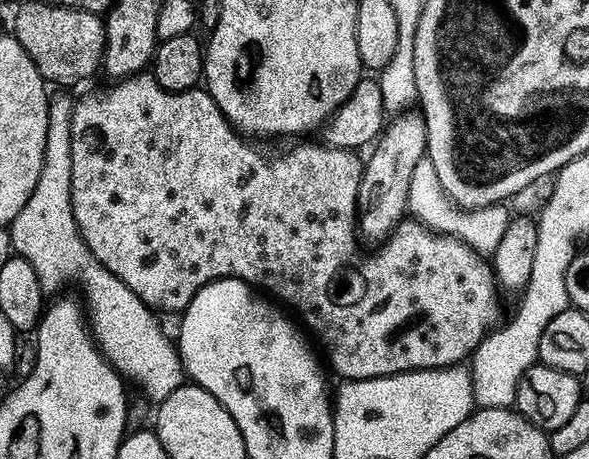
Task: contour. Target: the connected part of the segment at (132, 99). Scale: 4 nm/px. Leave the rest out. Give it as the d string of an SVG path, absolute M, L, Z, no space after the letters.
M149 72L133 74L129 78L120 79L110 86L113 86L110 90L97 90L94 94L85 94L82 98L78 97L73 103L73 115L71 116L71 192L69 193L71 196L73 219L77 225L77 231L81 234L81 239L85 242L85 246L95 255L98 262L103 263L115 276L119 276L119 280L123 280L123 284L127 284L127 288L131 288L131 292L135 292L140 296L140 298L145 301L146 306L152 308L154 311L185 311L188 305L191 304L192 298L200 289L204 288L209 282L213 282L219 278L239 278L249 283L253 288L260 288L259 286L262 286L263 289L270 290L270 292L278 298L273 297L278 303L286 302L291 309L298 310L298 312L301 313L302 320L313 329L314 336L325 345L325 354L329 357L329 362L333 365L334 372L342 374L340 377L345 380L355 378L382 378L388 374L406 374L408 370L441 370L445 366L456 366L464 363L466 359L472 355L473 351L476 350L479 343L490 333L489 326L495 325L496 322L500 320L500 296L502 297L502 295L499 293L499 287L493 273L492 265L490 265L486 259L484 262L484 260L481 259L484 257L482 257L478 251L474 250L473 247L461 241L461 239L450 238L448 234L436 234L430 230L428 226L424 226L422 222L402 220L393 230L391 237L389 237L386 242L380 243L380 245L374 249L377 251L375 251L370 258L365 258L362 262L353 262L357 258L357 242L359 243L357 193L359 192L359 180L361 179L361 171L363 169L362 159L357 159L356 157L358 155L354 153L354 151L341 150L338 146L320 144L321 146L297 146L294 150L287 151L286 154L261 155L260 152L253 147L256 145L254 145L252 141L246 140L230 126L229 121L223 116L223 112L218 106L213 105L213 100L209 97L209 91L204 88L184 90L176 94L170 90L164 90L164 88L153 79L152 73Z

